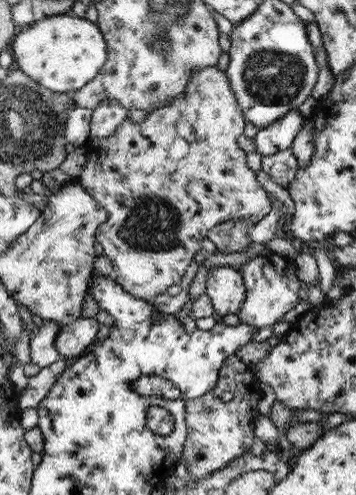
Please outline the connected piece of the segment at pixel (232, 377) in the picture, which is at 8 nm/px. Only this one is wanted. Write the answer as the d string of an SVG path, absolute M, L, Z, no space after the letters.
M234 355L225 359L221 378L218 379L218 385L212 391L186 401L184 420L188 423L188 439L186 439L182 460L186 463L187 478L190 476L194 478L207 477L215 471L222 470L235 459L254 451L254 447L258 447L258 403L262 403L262 399L266 399L266 391L263 390L263 386L264 383L254 375L253 365L245 363Z

